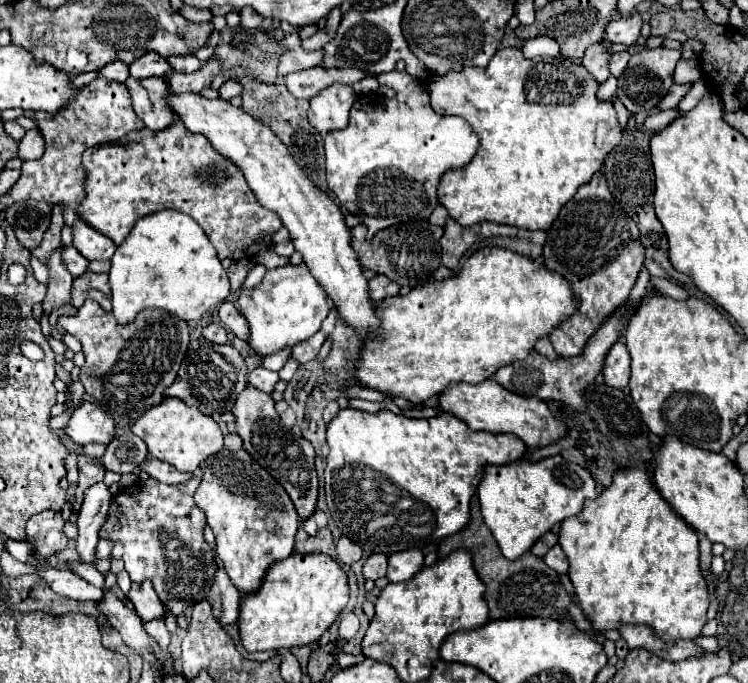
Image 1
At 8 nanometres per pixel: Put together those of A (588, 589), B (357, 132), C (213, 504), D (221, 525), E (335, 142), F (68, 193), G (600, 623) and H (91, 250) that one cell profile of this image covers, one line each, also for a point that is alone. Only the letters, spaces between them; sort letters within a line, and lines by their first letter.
A G
B E
C D
F
H

